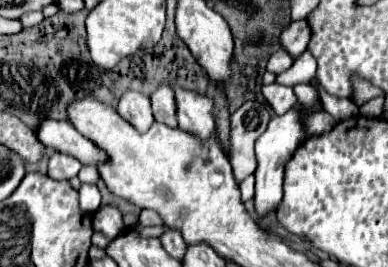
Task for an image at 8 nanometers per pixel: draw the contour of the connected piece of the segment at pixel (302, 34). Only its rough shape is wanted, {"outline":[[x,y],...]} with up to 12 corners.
{"outline":[[308,19],[292,21],[280,41],[286,51],[300,57],[308,47],[312,29]]}

